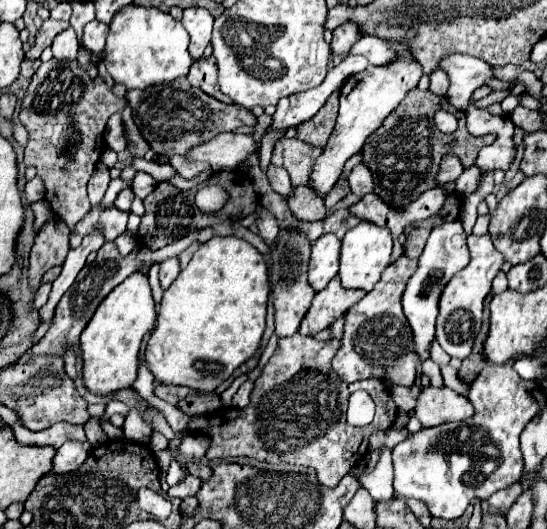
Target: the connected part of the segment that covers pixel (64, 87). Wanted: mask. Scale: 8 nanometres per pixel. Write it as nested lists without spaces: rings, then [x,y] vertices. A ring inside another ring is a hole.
[[[52,58],[50,62],[42,62],[40,68],[34,72],[32,82],[24,94],[22,110],[20,110],[20,122],[28,130],[28,144],[24,148],[24,164],[36,166],[38,176],[44,180],[46,200],[48,200],[50,208],[54,210],[54,214],[58,214],[66,222],[66,226],[70,230],[90,210],[86,184],[88,184],[88,180],[94,172],[94,166],[98,164],[100,154],[102,154],[102,134],[104,134],[108,118],[114,112],[122,112],[124,106],[126,106],[124,98],[118,98],[100,76],[90,78],[88,72],[76,60]]]

